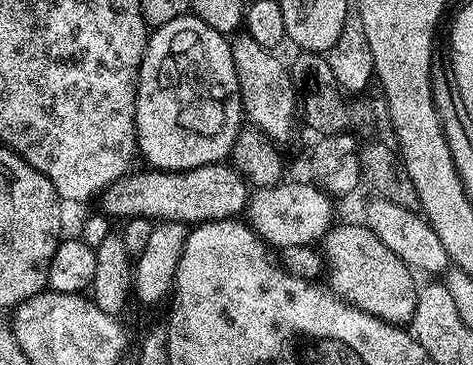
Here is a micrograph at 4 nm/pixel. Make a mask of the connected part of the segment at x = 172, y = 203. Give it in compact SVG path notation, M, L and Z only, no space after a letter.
M230 164L202 165L182 171L146 172L124 175L104 189L101 194L102 212L112 219L152 217L152 222L155 223L182 221L194 227L205 221L235 219L246 210L249 186Z

